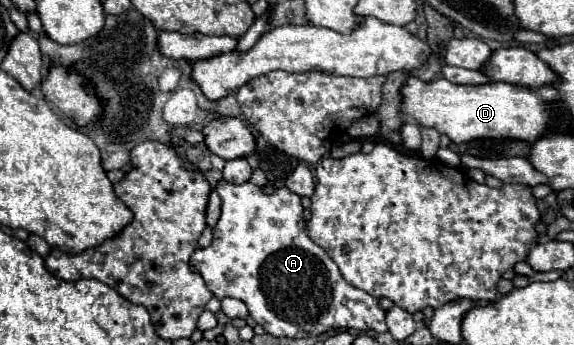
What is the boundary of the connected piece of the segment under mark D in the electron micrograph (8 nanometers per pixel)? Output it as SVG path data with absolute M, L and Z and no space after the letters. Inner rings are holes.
M409 76L401 86L401 112L411 116L417 124L435 128L439 134L447 134L455 144L477 138L517 138L533 142L549 128L547 102L557 98L553 86L527 88L507 82L491 82L481 86L461 86L435 78L423 82L417 76Z

